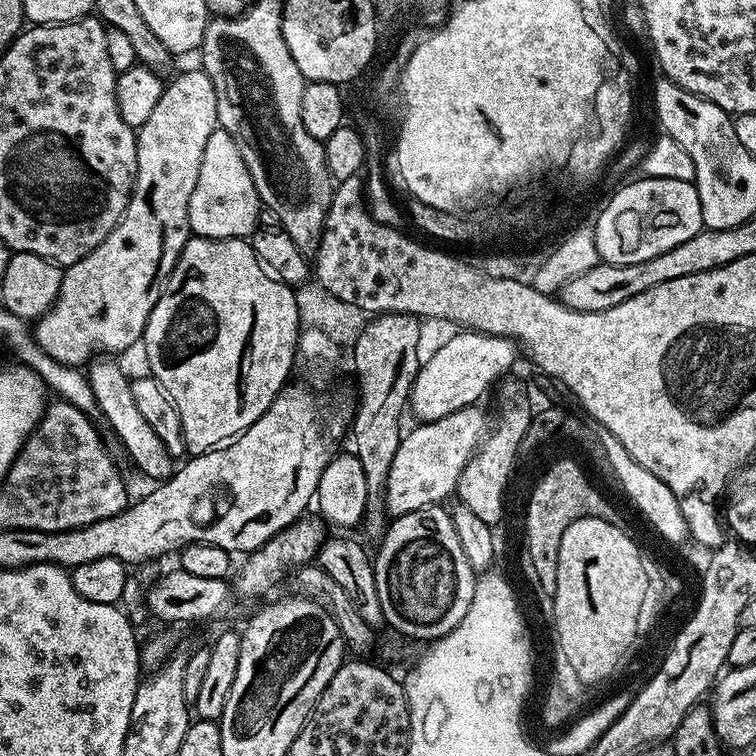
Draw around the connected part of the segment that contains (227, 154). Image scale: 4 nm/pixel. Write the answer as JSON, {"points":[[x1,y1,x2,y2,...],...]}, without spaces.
{"points":[[217,126,214,134,206,141,206,151,202,153,202,170,198,170,198,186,194,186,194,194,190,194,190,210,188,226,192,236,205,236,211,240,239,240,251,237,261,223,262,205,260,195,254,186,254,178,250,178,250,170,238,150,238,142,224,128]]}

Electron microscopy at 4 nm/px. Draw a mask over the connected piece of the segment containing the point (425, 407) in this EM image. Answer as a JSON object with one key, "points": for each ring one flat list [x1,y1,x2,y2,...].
{"points":[[460,330,457,333,429,360,427,357,416,371,412,390,408,393,408,408,417,416,417,421,429,424,438,418,446,418,446,414,473,407,480,402,476,400,483,398,488,387,491,389,511,373,508,371,518,353,513,341,507,340,505,336,488,336,484,332,471,330]]}

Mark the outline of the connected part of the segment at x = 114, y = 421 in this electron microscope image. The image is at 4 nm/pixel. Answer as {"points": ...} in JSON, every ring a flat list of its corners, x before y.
{"points":[[96,358,86,368,88,382,100,407,102,420,112,427,113,434,120,439,121,446,124,447,129,458,136,463,137,470,145,472,152,482,163,482,174,471,174,458,170,450,166,450,162,438,154,434,150,422,146,422,146,418,142,418,142,414,138,411,138,406,134,402,134,390,130,376,127,376,112,360,115,359]]}

